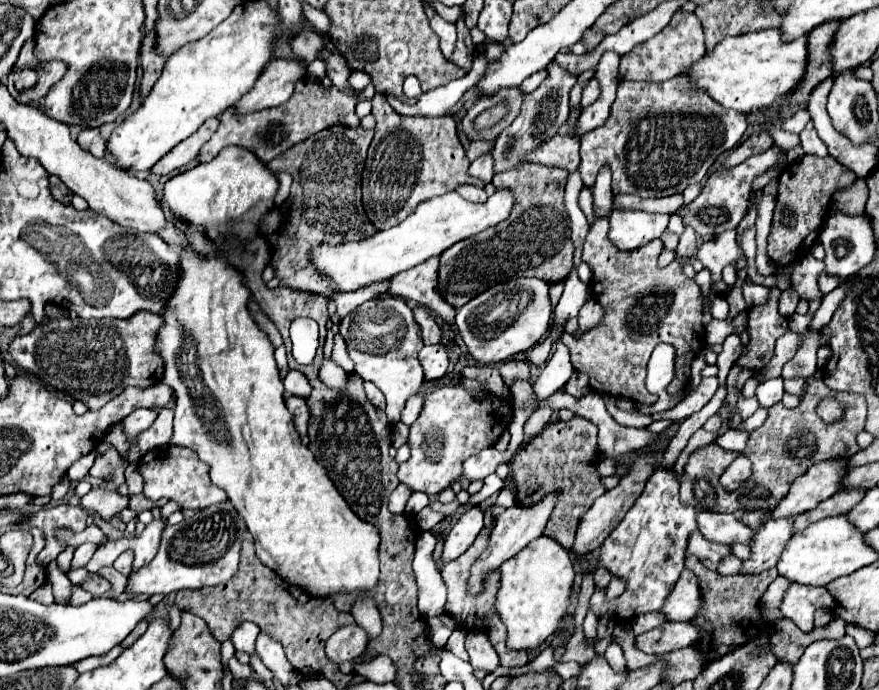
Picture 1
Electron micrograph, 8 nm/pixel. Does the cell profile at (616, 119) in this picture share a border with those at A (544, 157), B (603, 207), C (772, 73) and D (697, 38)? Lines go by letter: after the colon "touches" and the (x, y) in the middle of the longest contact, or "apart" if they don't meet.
A: touches (579, 152)
B: touches (611, 178)
C: touches (710, 97)
D: touches (651, 81)

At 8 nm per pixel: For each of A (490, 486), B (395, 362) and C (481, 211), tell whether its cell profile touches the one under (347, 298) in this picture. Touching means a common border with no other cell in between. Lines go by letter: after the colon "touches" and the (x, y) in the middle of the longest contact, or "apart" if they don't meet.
A: apart
B: touches (363, 303)
C: touches (359, 288)

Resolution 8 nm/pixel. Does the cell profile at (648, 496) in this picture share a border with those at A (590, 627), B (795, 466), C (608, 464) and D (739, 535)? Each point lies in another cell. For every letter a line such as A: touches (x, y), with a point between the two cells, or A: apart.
A: touches (594, 614)
B: touches (681, 500)
C: apart
D: touches (695, 520)

